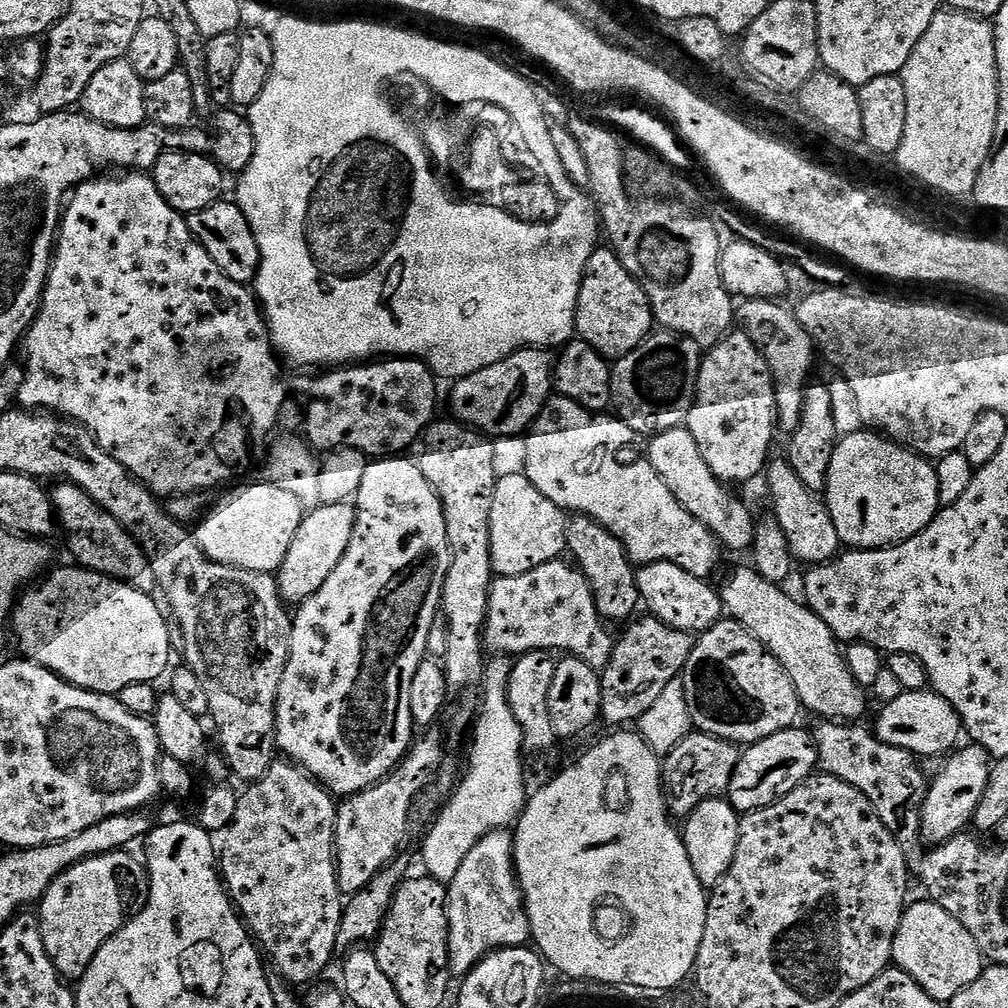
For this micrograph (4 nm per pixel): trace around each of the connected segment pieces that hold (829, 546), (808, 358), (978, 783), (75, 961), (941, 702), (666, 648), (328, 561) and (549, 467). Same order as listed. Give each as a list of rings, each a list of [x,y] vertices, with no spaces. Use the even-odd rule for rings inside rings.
[[[773,459],[767,465],[768,492],[772,495],[775,515],[786,534],[786,542],[790,542],[793,557],[804,566],[826,564],[841,555],[842,545],[838,538],[838,529],[834,526],[834,518],[830,518],[827,503],[817,493],[803,484],[802,478],[794,472],[787,459]]]
[[[744,300],[735,309],[734,316],[739,327],[758,346],[770,366],[772,381],[776,383],[776,414],[781,433],[791,434],[800,425],[800,415],[804,406],[804,389],[810,383],[812,372],[812,352],[814,341],[808,331],[798,322],[791,307],[783,308],[783,303],[767,300]]]
[[[969,743],[968,748],[964,747],[957,747],[943,761],[944,769],[937,774],[936,780],[934,776],[923,797],[918,817],[920,816],[920,824],[924,827],[924,836],[929,840],[927,842],[929,845],[935,846],[944,844],[947,840],[953,840],[967,829],[964,827],[972,824],[978,804],[982,802],[982,796],[986,794],[988,784],[992,780],[994,767],[992,755],[978,744]]]
[[[131,851],[104,852],[100,856],[92,856],[89,860],[79,860],[75,866],[68,868],[46,890],[46,894],[38,901],[38,919],[42,942],[46,946],[46,954],[54,962],[61,976],[69,982],[78,982],[86,974],[90,962],[106,946],[106,942],[130,919],[128,907],[136,900],[136,888],[143,889],[148,883],[145,865],[131,856]]]
[[[902,691],[898,698],[885,703],[880,709],[882,710],[876,716],[876,724],[874,723],[874,731],[878,739],[890,746],[898,746],[902,750],[912,752],[917,758],[940,755],[943,757],[961,743],[960,715],[956,713],[954,706],[946,702],[946,698],[942,698],[937,692]]]
[[[655,618],[637,619],[627,625],[628,633],[615,643],[612,658],[600,677],[600,714],[603,723],[628,726],[639,722],[670,683],[681,679],[692,653],[694,636],[671,628]],[[637,623],[637,624],[636,624]]]
[[[351,503],[320,504],[313,512],[311,509],[305,515],[302,526],[298,526],[298,534],[294,534],[294,542],[290,542],[290,550],[278,573],[280,594],[289,605],[303,604],[319,590],[326,578],[330,578],[334,566],[342,562],[346,546],[350,546],[355,525],[356,509]]]
[[[556,394],[540,411],[539,418],[524,442],[522,472],[528,481],[560,508],[572,514],[589,516],[606,526],[622,541],[628,556],[637,565],[670,562],[674,566],[682,566],[686,574],[694,574],[703,580],[708,580],[715,574],[716,567],[720,564],[720,552],[722,553],[720,541],[709,528],[698,522],[698,518],[694,518],[694,514],[680,505],[678,498],[674,498],[666,482],[662,482],[658,470],[654,470],[648,461],[645,449],[636,448],[636,432],[630,430],[624,420],[612,414],[591,412],[578,406],[578,402]]]

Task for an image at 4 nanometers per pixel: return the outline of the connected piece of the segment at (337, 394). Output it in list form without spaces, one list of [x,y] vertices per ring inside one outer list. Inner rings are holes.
[[[380,358],[375,362],[360,362],[355,366],[340,366],[335,370],[328,370],[325,376],[316,376],[320,374],[312,374],[308,376],[300,376],[296,380],[296,392],[300,396],[304,396],[304,400],[308,405],[304,408],[304,433],[303,439],[307,441],[313,449],[319,450],[321,453],[327,454],[338,448],[353,448],[359,452],[363,452],[369,458],[399,457],[415,440],[419,441],[423,437],[429,424],[433,423],[436,412],[436,383],[437,377],[431,368],[424,363],[423,360],[414,360],[411,358]]]

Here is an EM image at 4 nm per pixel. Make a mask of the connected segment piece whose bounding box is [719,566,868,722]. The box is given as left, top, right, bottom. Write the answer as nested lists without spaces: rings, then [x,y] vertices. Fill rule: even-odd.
[[[745,566],[745,568],[738,569],[725,582],[724,588],[719,589],[719,594],[720,601],[724,604],[725,613],[731,619],[737,620],[759,644],[763,644],[769,652],[772,652],[774,658],[778,658],[778,662],[786,670],[790,682],[794,682],[800,703],[807,711],[809,708],[816,718],[826,720],[859,721],[860,715],[868,708],[868,700],[864,697],[867,695],[844,661],[841,641],[837,640],[830,630],[830,626],[826,626],[826,622],[822,622],[822,618],[818,618],[818,614],[814,614],[807,603],[801,602],[799,599],[796,601],[794,597],[787,596],[783,592],[784,590],[781,585],[771,584],[766,578],[762,578],[762,574],[758,574],[755,568]]]

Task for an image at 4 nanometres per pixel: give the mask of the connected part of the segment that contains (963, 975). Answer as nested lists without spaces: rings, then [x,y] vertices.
[[[925,902],[909,903],[898,926],[898,934],[892,943],[892,964],[901,968],[930,998],[941,1002],[951,1002],[970,982],[984,973],[986,961],[975,938],[942,906]]]

